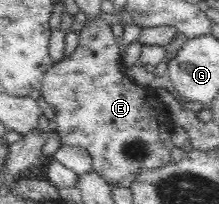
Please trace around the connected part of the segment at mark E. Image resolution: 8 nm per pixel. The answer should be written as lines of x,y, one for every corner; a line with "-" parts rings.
100,16
85,22
78,35
78,46
67,58
54,63
42,77
40,95
55,108
56,133
62,144
87,149
93,159
92,170
115,187
131,188
138,174
144,170
157,170
167,166
174,145
171,141
172,125
168,112
150,87
132,83
122,63
123,51
119,49
112,25

